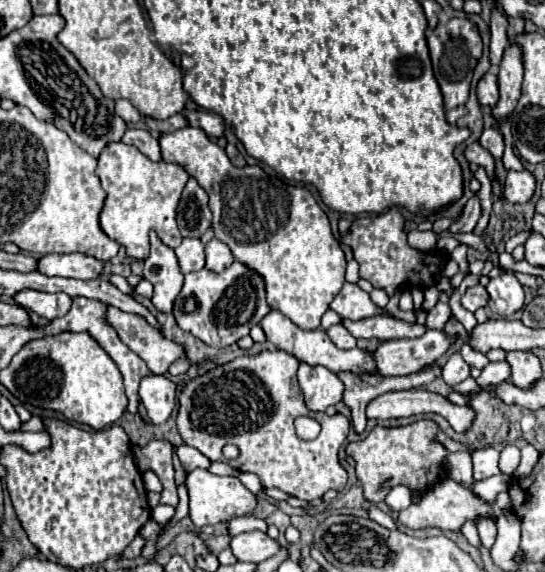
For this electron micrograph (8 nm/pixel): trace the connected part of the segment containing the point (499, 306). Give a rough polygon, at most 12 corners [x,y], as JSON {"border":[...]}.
{"border":[[514,274],[492,278],[488,308],[510,318],[524,306]]}

